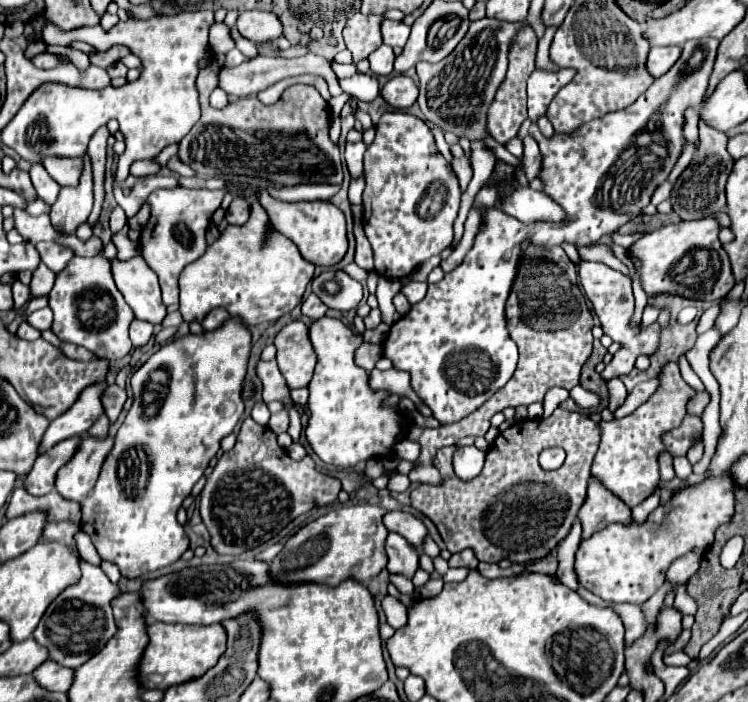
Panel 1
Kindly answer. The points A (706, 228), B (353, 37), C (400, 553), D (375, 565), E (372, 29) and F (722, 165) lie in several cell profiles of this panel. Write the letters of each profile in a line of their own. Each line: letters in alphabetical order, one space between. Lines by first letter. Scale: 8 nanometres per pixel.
A
B E
C
D
F

